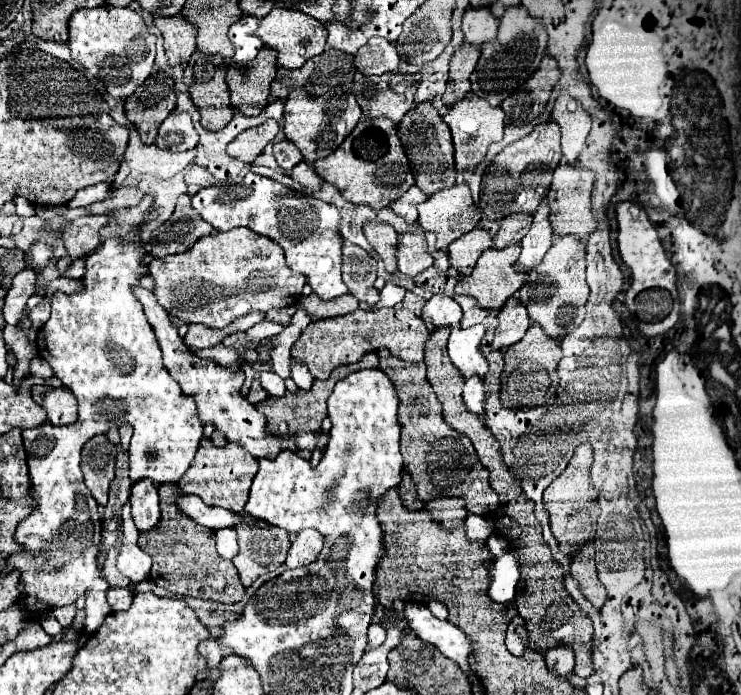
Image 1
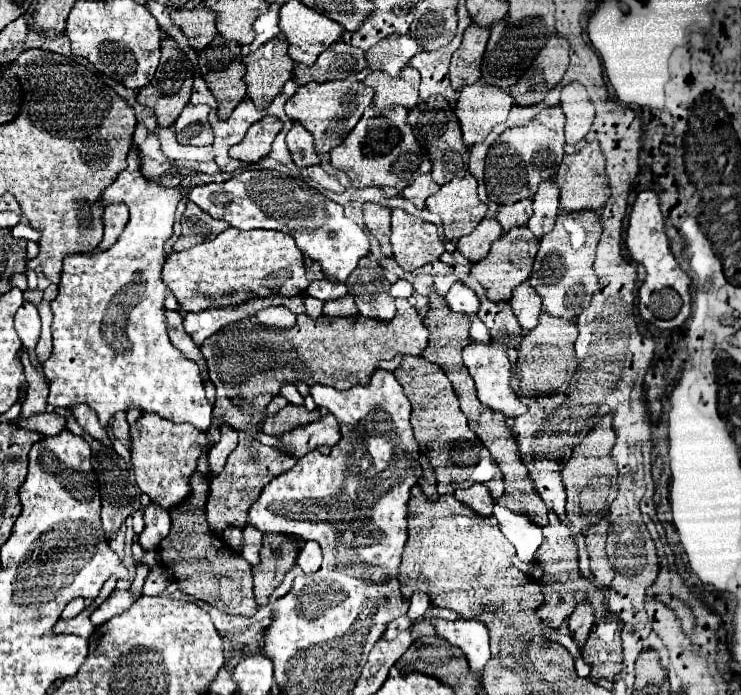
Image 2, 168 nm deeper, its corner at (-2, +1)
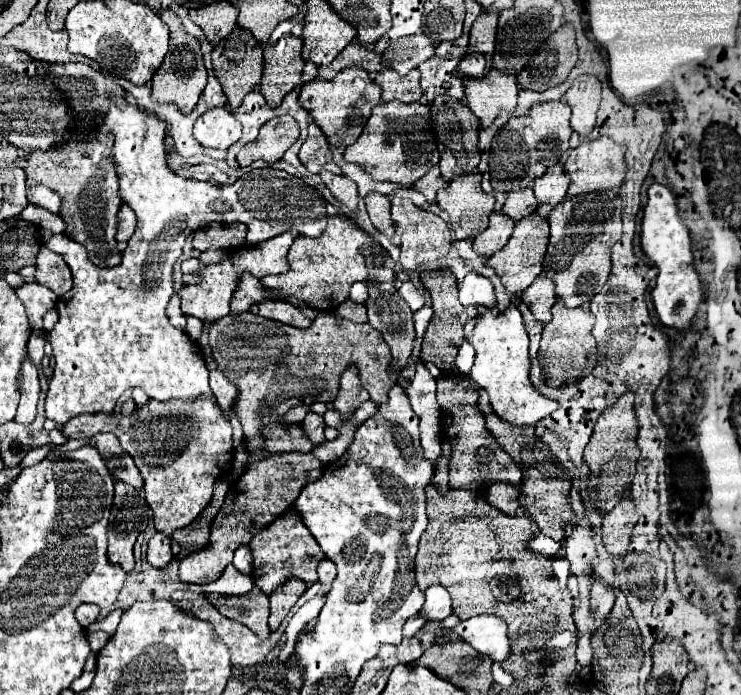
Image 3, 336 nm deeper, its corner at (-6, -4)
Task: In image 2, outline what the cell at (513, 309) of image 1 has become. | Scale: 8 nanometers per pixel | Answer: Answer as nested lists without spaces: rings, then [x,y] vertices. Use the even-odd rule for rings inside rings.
[[[528,282],[520,284],[512,298],[510,298],[510,306],[514,310],[514,314],[518,316],[518,322],[524,330],[532,330],[538,324],[538,316],[542,312],[542,298],[536,294],[536,290],[532,286],[528,286]]]

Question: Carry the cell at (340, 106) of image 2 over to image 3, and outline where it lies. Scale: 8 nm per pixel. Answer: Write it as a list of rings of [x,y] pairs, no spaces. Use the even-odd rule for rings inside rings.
[[[348,67],[340,71],[332,81],[314,79],[306,83],[300,91],[298,103],[314,117],[314,123],[324,131],[330,145],[346,149],[362,133],[372,107],[380,103],[380,91],[382,89],[368,77],[366,71],[358,67]]]

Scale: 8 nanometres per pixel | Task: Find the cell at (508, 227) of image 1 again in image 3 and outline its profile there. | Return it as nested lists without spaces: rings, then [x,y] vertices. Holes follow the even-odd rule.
[[[526,187],[524,191],[518,191],[518,193],[510,193],[506,197],[506,203],[502,207],[502,213],[508,215],[512,221],[520,221],[528,215],[534,215],[536,213],[536,207],[538,207],[538,201],[532,193],[530,187]]]

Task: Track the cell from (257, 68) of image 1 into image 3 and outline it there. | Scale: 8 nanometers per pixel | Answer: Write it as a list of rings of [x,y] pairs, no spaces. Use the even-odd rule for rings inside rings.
[[[286,35],[264,49],[264,73],[258,87],[270,107],[278,107],[282,99],[302,83],[304,61],[300,49],[302,39],[294,35]]]

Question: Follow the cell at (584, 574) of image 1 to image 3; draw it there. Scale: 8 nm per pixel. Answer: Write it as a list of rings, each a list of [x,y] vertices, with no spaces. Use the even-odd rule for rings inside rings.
[[[624,497],[610,513],[604,515],[602,519],[602,543],[606,551],[610,553],[610,559],[624,557],[628,551],[630,543],[630,533],[632,527],[636,525],[638,515],[636,507],[630,497]]]

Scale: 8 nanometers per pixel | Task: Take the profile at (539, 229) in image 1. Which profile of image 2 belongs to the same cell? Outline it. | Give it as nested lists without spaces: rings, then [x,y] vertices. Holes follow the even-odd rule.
[[[546,180],[538,186],[538,190],[532,198],[534,214],[528,220],[528,228],[538,238],[542,238],[544,232],[548,232],[554,226],[554,220],[558,216],[558,200],[560,200],[560,188],[556,182]]]

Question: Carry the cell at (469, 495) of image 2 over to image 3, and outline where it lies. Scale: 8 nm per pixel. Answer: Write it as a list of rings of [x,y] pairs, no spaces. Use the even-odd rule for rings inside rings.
[[[494,483],[486,491],[486,501],[506,515],[514,515],[514,513],[518,513],[518,507],[520,507],[518,495],[520,495],[518,487],[512,487],[506,483]]]

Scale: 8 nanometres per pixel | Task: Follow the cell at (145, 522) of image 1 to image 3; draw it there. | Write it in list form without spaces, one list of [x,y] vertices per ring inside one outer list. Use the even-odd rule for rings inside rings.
[[[156,531],[156,535],[148,541],[148,563],[152,567],[166,567],[172,557],[172,539],[162,531]]]

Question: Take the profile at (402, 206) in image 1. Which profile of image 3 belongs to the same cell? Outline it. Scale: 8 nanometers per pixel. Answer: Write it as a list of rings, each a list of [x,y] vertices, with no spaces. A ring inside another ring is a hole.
[[[432,167],[424,177],[420,177],[420,179],[414,183],[414,189],[420,191],[430,203],[434,203],[434,197],[436,197],[436,193],[438,193],[438,189],[442,189],[442,187],[446,187],[446,183],[442,181],[438,167]]]

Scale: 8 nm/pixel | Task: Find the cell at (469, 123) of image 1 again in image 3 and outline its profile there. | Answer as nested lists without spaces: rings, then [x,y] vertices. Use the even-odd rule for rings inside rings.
[[[490,69],[490,73],[482,79],[466,81],[466,103],[474,115],[480,115],[482,125],[486,125],[486,115],[498,115],[500,111],[514,113],[518,101],[518,85],[514,75],[506,75],[502,71]]]

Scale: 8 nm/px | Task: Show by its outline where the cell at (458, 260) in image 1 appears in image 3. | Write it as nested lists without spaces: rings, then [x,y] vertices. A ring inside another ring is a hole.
[[[494,211],[490,215],[490,225],[486,231],[482,231],[480,235],[474,237],[474,243],[472,243],[472,249],[478,253],[478,255],[484,255],[486,259],[490,255],[494,255],[496,251],[500,251],[506,241],[510,239],[512,235],[512,229],[514,229],[514,221],[498,211]]]

